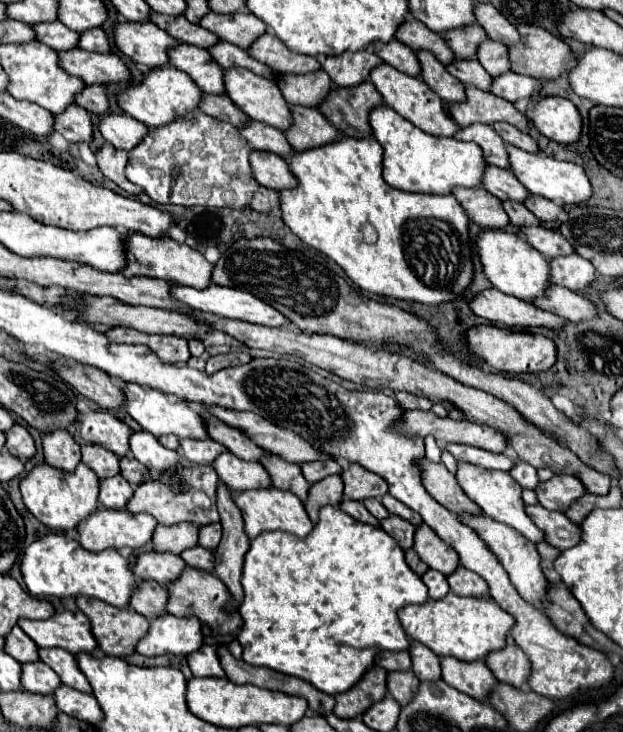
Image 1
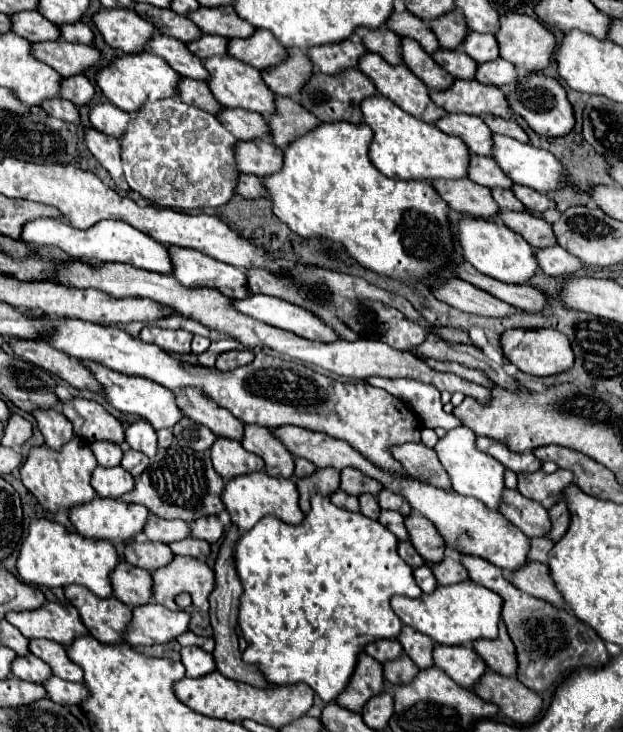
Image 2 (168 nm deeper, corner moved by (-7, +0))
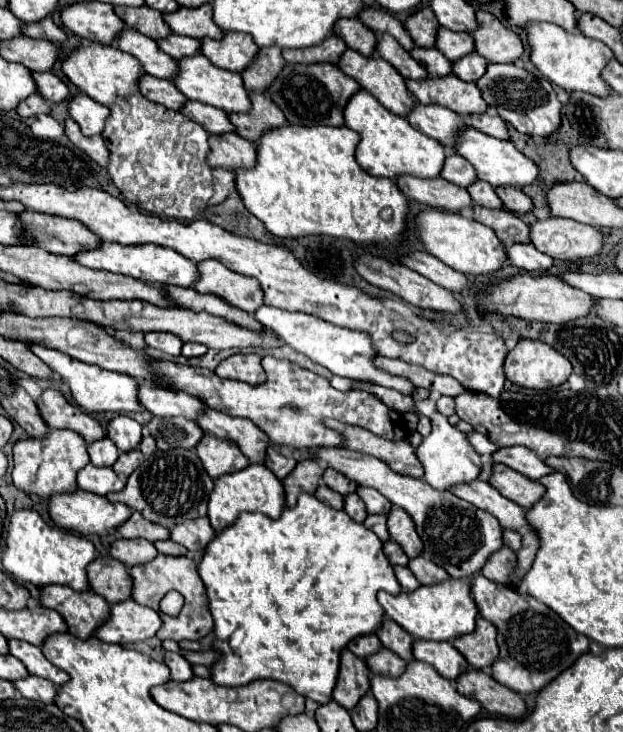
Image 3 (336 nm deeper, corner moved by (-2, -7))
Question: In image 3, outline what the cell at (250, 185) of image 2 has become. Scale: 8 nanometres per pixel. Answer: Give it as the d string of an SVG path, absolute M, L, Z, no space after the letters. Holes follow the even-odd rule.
M215 169L213 183L215 183L215 195L211 197L209 205L219 205L235 191L235 173L227 169Z

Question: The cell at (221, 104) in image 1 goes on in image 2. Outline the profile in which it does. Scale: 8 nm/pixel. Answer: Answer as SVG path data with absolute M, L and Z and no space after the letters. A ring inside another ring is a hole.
M180 78L178 80L178 98L190 106L196 106L200 110L206 110L210 114L216 114L222 106L214 100L212 92L208 90L204 80L190 80Z

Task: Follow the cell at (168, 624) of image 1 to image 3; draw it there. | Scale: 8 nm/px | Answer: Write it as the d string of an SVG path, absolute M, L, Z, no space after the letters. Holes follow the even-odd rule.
M129 599L111 607L109 621L105 621L95 635L105 643L127 645L153 639L161 625L163 623L157 611Z

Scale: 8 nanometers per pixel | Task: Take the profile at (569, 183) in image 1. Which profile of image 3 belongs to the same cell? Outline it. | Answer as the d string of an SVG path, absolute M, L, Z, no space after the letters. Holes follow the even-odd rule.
M467 127L461 133L461 141L457 145L457 153L463 155L477 169L477 175L481 177L481 181L487 181L493 187L503 187L503 185L525 187L525 185L535 183L537 177L539 177L539 167L527 155L523 155L511 141L495 139L491 135L475 131L471 127Z

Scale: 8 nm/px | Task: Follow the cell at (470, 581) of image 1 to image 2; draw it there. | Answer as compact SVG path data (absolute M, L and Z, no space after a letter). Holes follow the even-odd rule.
M446 556L446 558L442 558L438 564L426 562L426 566L432 570L434 578L436 578L442 586L450 586L450 584L456 584L456 582L468 580L468 570L466 570L466 568L460 564L460 560L454 558L454 556Z

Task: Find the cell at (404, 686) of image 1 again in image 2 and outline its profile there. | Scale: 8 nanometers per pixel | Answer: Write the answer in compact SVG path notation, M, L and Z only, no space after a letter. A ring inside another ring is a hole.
M406 654L402 658L394 658L394 662L384 662L384 678L392 684L408 684L418 674L418 666Z

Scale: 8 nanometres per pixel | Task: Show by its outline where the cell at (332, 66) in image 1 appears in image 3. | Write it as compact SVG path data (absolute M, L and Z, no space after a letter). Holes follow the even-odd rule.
M333 35L325 45L315 45L313 49L285 49L283 57L289 63L301 63L301 65L311 65L311 63L333 63L337 65L341 55L347 51L345 41L341 37Z

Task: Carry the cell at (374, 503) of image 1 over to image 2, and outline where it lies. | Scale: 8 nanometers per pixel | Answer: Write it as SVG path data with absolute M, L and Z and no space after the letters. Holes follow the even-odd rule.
M362 494L362 496L358 496L358 500L360 500L360 512L362 512L364 516L372 518L372 520L378 520L378 516L380 516L380 506L378 506L378 502L376 502L376 496L372 496L372 494Z

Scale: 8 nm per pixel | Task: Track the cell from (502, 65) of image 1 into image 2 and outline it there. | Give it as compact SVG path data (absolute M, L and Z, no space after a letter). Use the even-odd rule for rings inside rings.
M468 32L462 50L476 62L490 62L498 58L498 44L494 34L478 34L478 32Z

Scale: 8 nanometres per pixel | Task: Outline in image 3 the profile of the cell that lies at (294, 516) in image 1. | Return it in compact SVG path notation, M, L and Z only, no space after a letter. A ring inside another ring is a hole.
M251 463L247 469L237 471L237 473L227 473L221 475L215 481L215 489L209 497L209 519L211 519L211 527L219 533L223 529L227 529L229 525L233 525L243 513L253 513L259 511L271 519L279 519L281 513L285 509L285 489L283 483L273 477L273 473L269 473L267 467Z

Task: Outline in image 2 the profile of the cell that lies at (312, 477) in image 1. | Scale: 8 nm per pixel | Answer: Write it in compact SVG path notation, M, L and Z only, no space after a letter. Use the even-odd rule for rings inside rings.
M294 458L294 478L304 478L304 476L310 476L316 466L312 462L308 462L306 458Z

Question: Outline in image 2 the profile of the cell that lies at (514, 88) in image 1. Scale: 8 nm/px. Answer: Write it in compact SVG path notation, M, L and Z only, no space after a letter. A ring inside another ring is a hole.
M496 58L494 62L482 62L478 64L478 72L476 72L476 80L482 84L492 84L492 86L504 86L504 84L512 84L516 82L518 72L514 70L514 66L510 66L510 62Z

